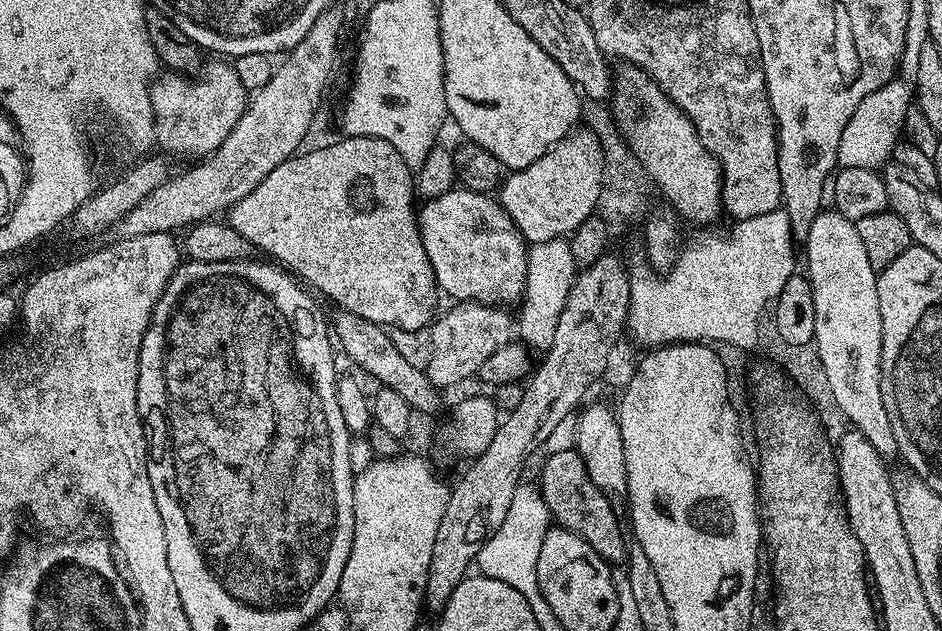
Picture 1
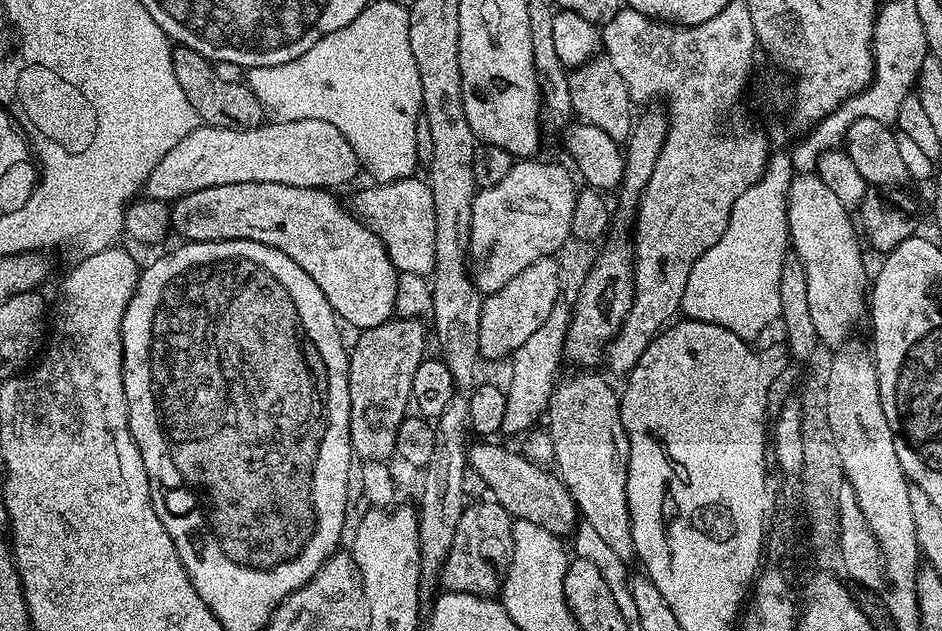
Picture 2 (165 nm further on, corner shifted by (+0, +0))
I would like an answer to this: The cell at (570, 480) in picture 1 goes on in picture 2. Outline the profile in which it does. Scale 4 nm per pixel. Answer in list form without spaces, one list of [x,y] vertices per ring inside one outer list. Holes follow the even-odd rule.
[[[476,442],[474,452],[466,452],[466,464],[471,471],[482,478],[485,489],[491,499],[502,505],[517,520],[535,522],[542,530],[550,530],[550,534],[568,538],[576,531],[578,513],[576,503],[570,490],[560,481],[555,471],[543,468],[496,442]]]

